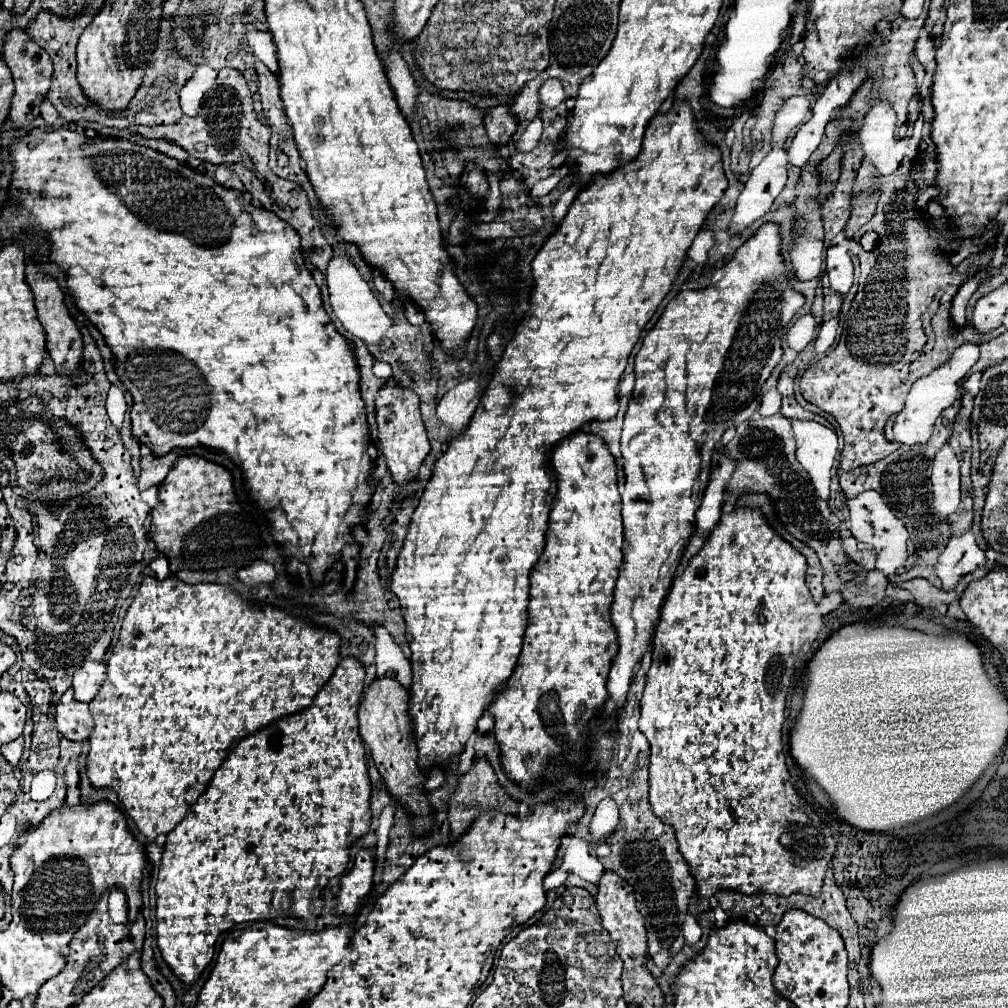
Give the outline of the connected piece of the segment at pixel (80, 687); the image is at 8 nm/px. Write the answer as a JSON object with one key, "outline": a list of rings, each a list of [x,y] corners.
{"outline":[[[92,660],[84,662],[84,666],[80,670],[76,670],[74,680],[72,680],[76,700],[80,700],[80,702],[94,700],[104,678],[106,678],[106,664],[104,662],[92,662]]]}

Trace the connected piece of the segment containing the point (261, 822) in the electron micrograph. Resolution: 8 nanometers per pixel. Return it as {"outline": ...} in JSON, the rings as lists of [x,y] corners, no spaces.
{"outline":[[[346,656],[340,660],[338,668],[334,670],[332,678],[322,686],[322,690],[316,694],[314,702],[294,714],[288,714],[286,718],[280,718],[278,722],[272,722],[270,726],[242,738],[236,748],[228,754],[226,762],[214,772],[206,792],[192,804],[186,812],[186,818],[178,822],[178,826],[166,836],[164,852],[162,852],[162,866],[156,882],[156,934],[158,934],[158,948],[162,952],[162,958],[168,962],[172,972],[186,984],[192,984],[200,972],[210,964],[214,956],[214,944],[218,936],[232,928],[238,922],[248,920],[270,920],[276,916],[298,916],[298,918],[316,918],[322,912],[322,900],[320,892],[328,884],[330,878],[342,876],[342,872],[348,866],[350,860],[350,846],[356,838],[366,834],[370,826],[370,778],[368,778],[368,766],[366,766],[366,750],[362,744],[362,738],[358,734],[358,702],[364,690],[364,664],[356,660],[354,656]]]}

